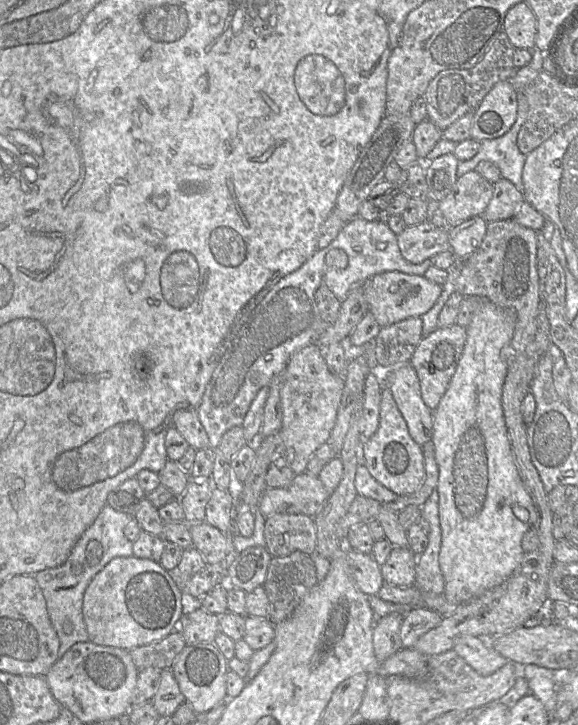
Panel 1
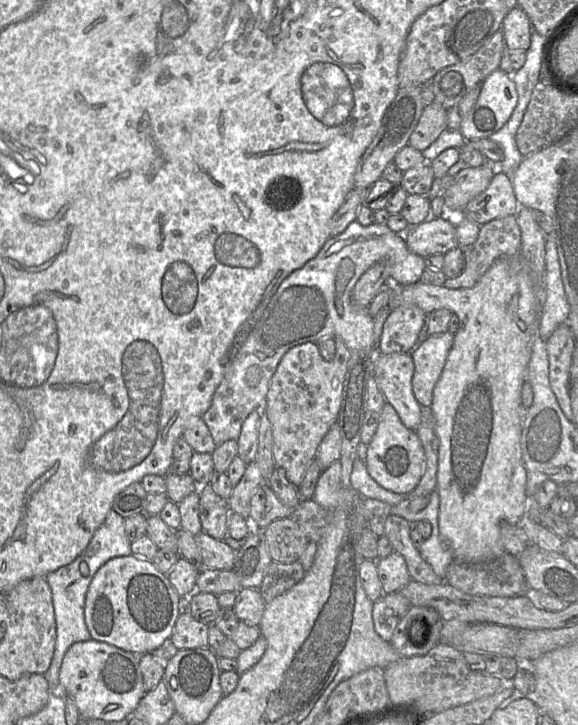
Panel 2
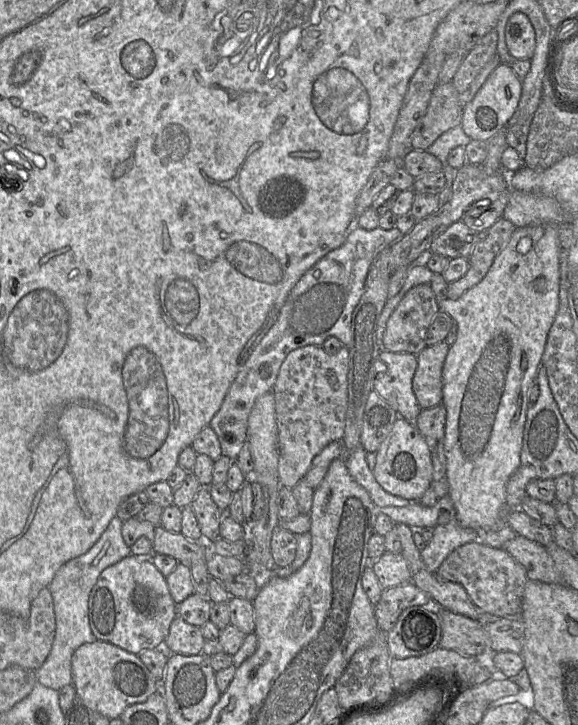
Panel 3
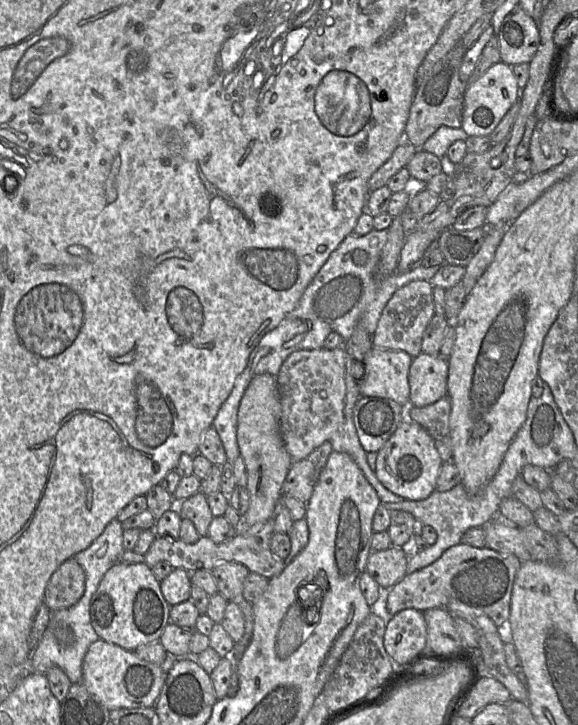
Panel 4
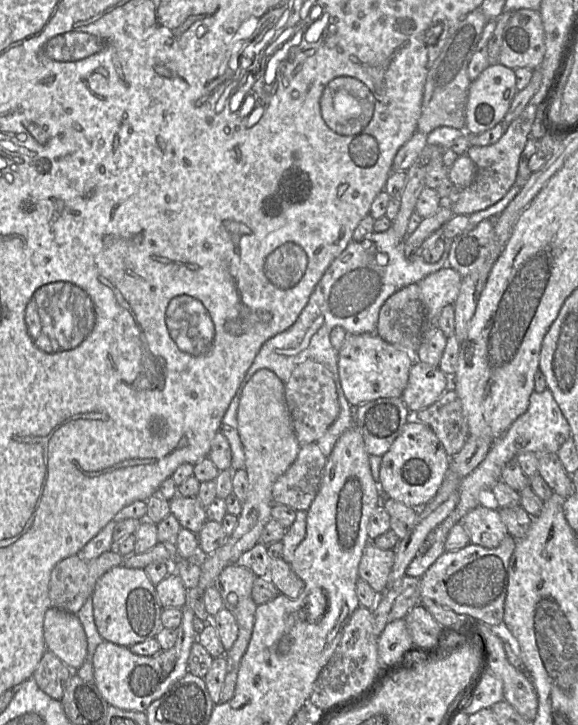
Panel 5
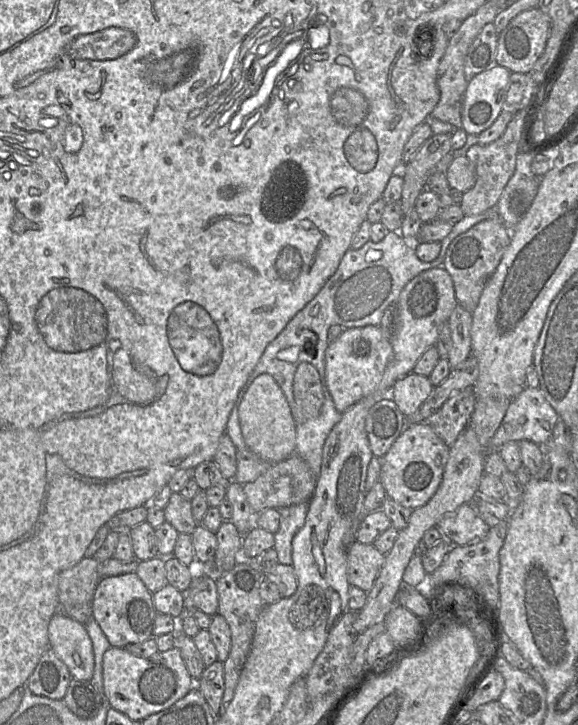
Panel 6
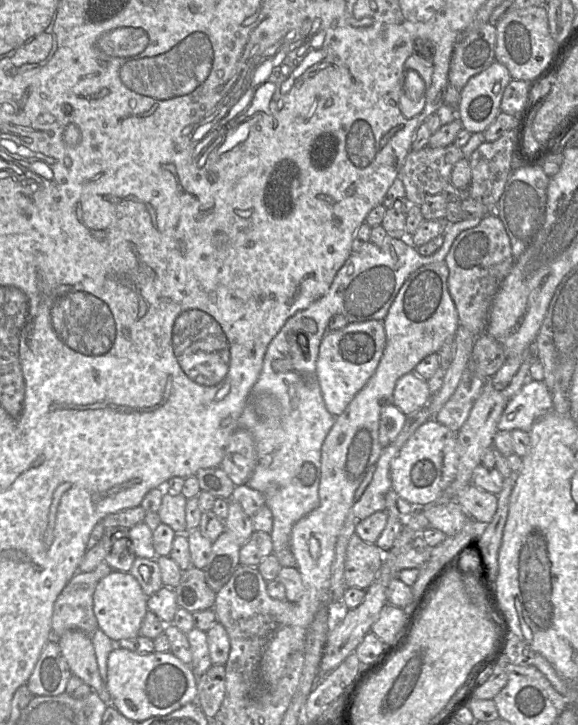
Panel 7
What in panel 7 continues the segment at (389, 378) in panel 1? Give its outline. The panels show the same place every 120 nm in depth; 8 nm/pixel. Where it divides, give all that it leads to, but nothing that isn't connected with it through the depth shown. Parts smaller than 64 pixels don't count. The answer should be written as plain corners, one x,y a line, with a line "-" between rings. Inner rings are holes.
381,320
348,323
345,327
327,331
323,336
316,362
316,373
327,410
340,415
353,397
375,372
386,344

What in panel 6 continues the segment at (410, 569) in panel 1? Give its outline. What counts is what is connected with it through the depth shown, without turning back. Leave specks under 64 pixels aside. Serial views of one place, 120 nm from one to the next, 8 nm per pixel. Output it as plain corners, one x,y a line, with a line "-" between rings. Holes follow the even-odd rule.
355,541
347,550
347,579
351,586
369,592
384,564
385,554
373,544

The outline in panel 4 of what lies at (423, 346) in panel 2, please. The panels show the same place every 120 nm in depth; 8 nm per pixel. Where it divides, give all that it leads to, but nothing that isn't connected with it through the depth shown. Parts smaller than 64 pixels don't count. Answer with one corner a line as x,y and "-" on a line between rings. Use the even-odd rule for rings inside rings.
420,353
409,369
410,404
424,407
447,395
448,360

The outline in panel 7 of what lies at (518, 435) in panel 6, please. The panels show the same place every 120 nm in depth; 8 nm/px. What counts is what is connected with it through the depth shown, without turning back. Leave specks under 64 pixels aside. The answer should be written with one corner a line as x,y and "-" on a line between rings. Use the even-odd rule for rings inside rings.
529,379
508,403
499,419
497,429
499,431
512,431
520,429
529,432
534,422
541,416
553,410
552,393
544,381

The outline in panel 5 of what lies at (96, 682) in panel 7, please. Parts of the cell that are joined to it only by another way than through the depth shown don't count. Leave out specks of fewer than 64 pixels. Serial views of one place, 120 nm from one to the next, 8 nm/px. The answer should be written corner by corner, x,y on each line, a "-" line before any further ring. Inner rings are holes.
50,607
44,616
43,635
47,650
73,672
82,666
87,655
87,637
75,614

